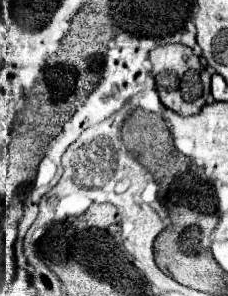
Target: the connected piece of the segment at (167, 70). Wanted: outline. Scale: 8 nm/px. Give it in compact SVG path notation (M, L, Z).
M163 44L151 52L149 60L153 66L153 78L157 82L159 98L167 108L171 108L179 114L197 114L201 110L201 106L207 104L209 76L207 76L205 66L201 64L201 58L197 58L191 48L187 48L183 44Z

